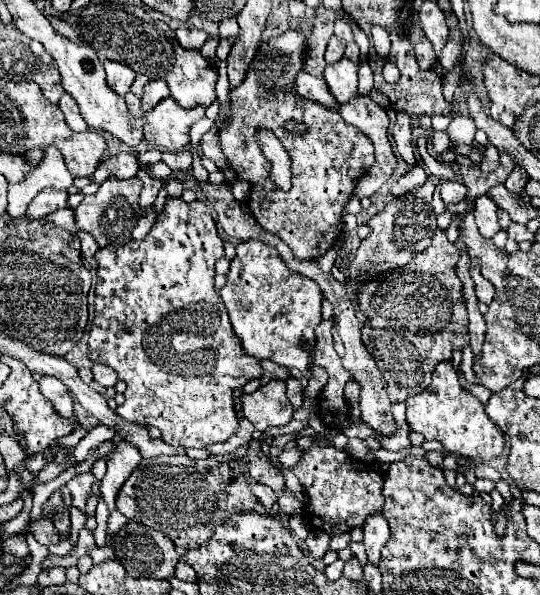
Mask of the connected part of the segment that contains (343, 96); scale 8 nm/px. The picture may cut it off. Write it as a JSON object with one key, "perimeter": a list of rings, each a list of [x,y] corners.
{"perimeter":[[[343,57],[341,61],[327,65],[323,77],[341,105],[357,95],[357,63]]]}

